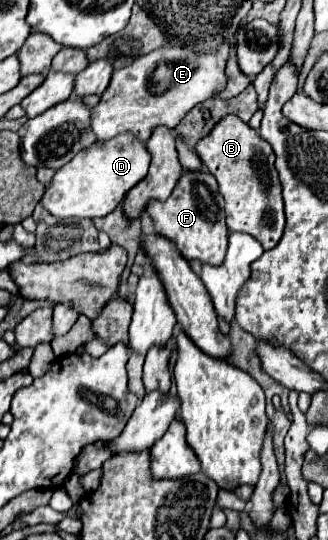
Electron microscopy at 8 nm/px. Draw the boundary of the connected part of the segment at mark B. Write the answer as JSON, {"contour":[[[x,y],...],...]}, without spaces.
{"contour":[[[227,115],[207,137],[197,143],[197,155],[201,157],[203,167],[215,175],[219,183],[219,193],[225,199],[229,231],[243,231],[253,235],[263,245],[263,249],[275,247],[283,235],[285,215],[271,145],[263,141],[259,133],[247,123],[235,115]]]}

